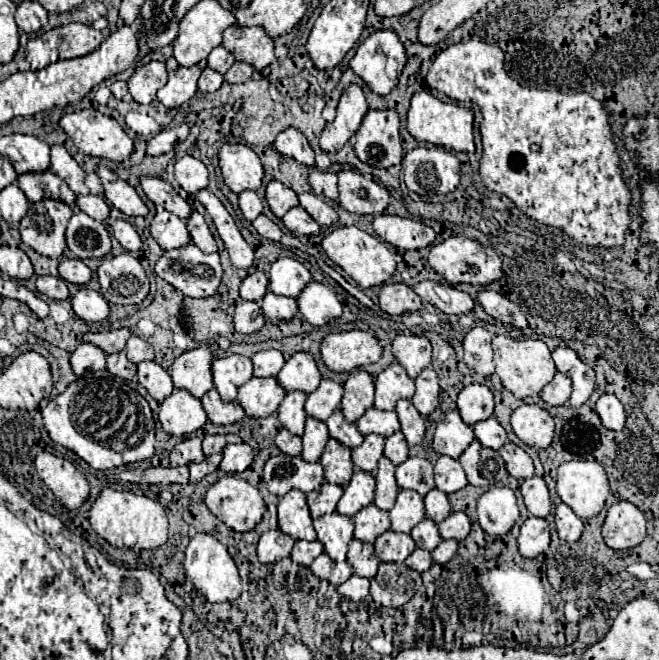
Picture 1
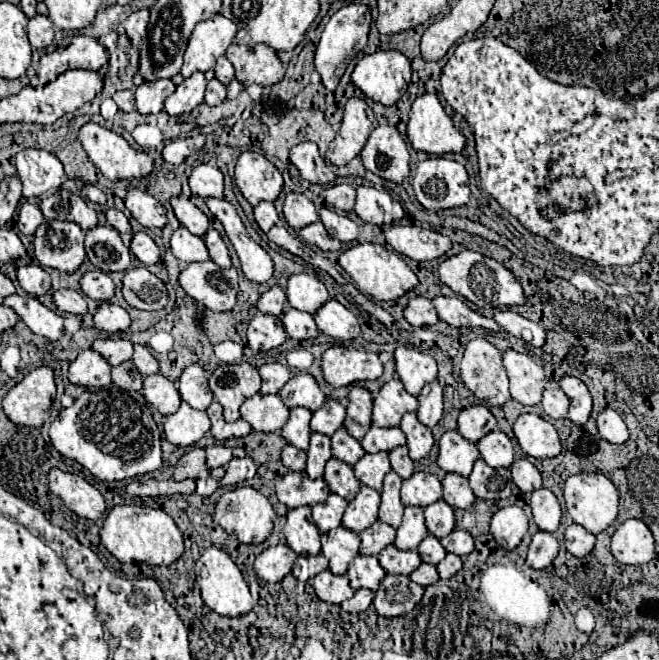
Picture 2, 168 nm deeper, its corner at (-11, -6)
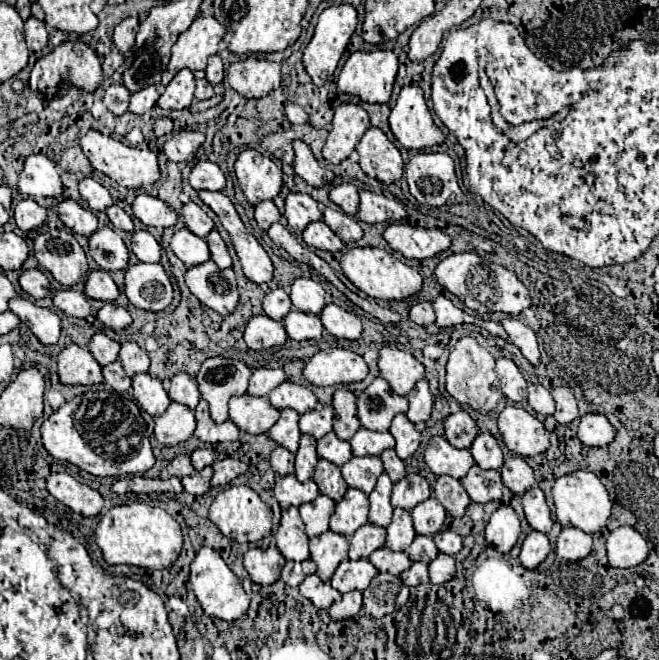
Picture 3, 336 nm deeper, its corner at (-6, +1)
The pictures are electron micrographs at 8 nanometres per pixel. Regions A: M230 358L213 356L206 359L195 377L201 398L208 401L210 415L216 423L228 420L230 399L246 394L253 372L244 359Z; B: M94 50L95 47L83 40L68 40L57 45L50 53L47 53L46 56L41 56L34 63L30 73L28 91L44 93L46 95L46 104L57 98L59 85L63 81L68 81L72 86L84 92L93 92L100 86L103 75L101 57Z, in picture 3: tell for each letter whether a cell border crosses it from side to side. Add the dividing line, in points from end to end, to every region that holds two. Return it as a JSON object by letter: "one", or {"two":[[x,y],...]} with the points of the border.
{"A":"one","B":"one"}

